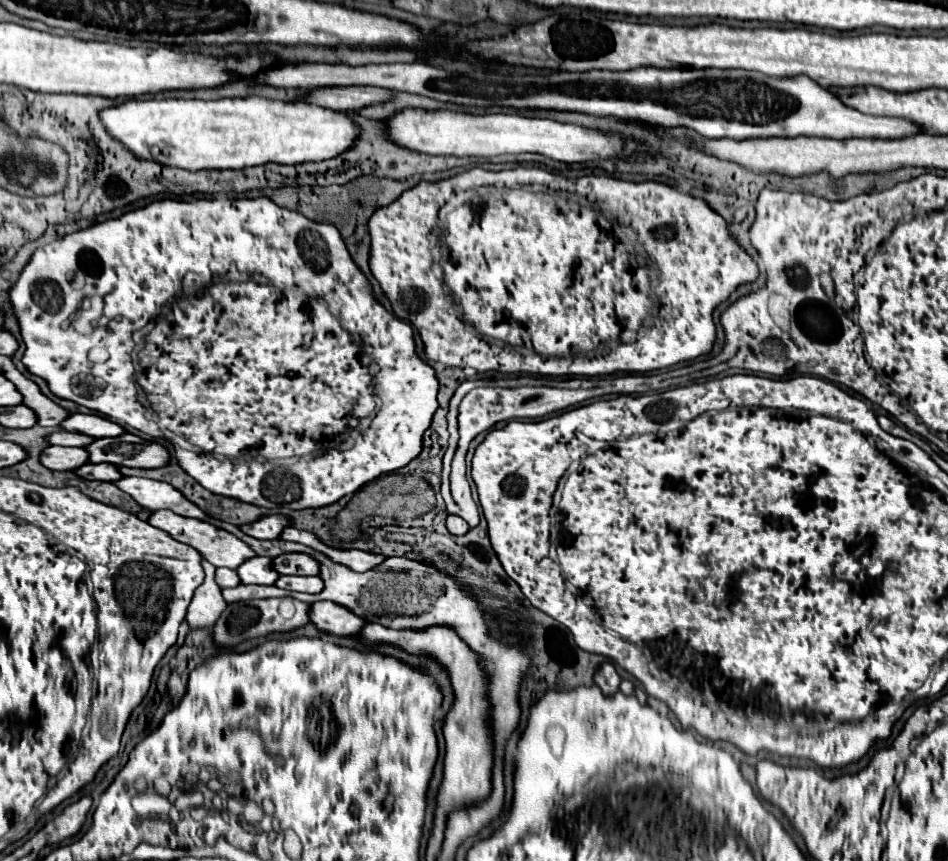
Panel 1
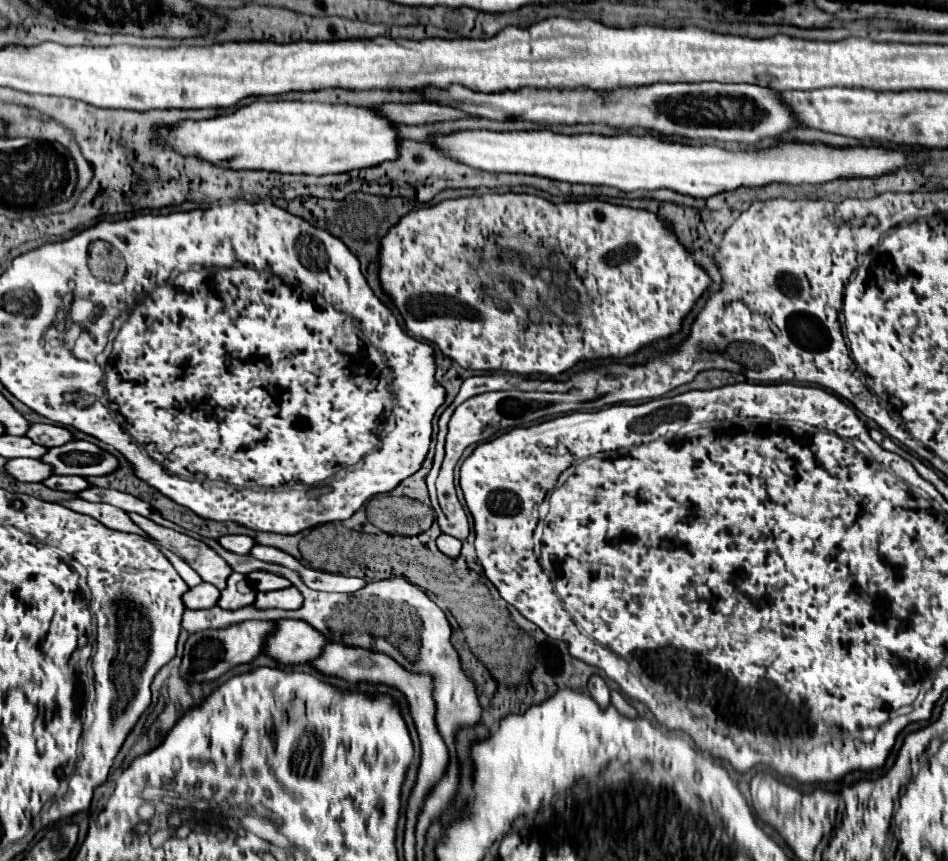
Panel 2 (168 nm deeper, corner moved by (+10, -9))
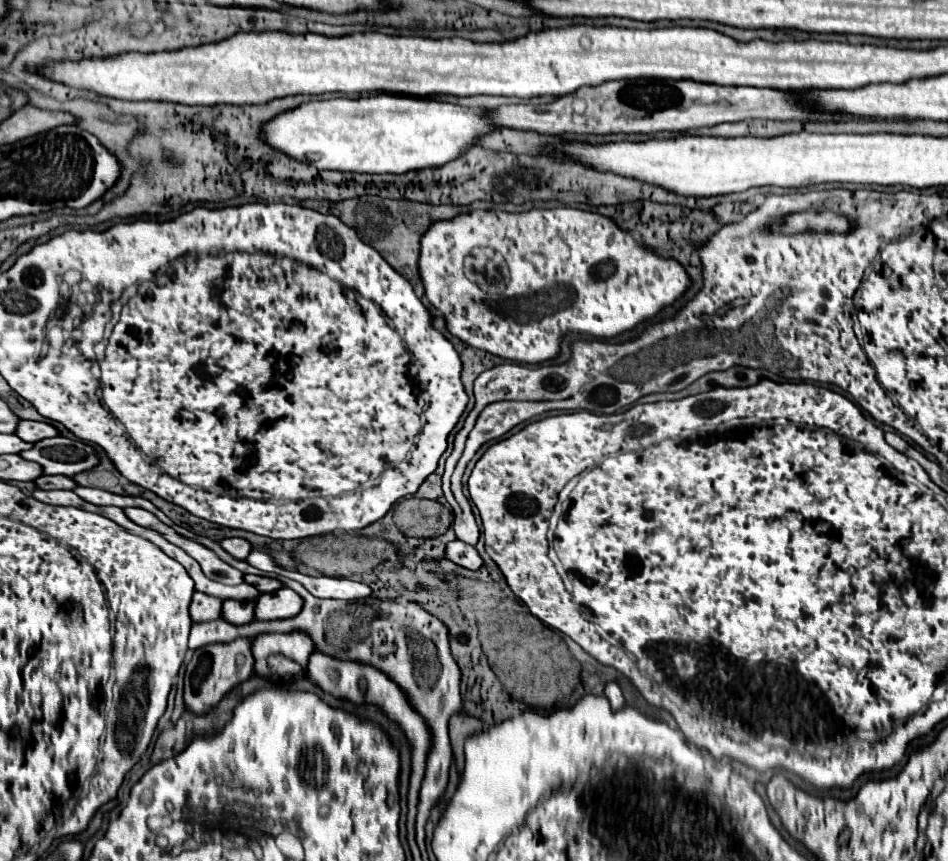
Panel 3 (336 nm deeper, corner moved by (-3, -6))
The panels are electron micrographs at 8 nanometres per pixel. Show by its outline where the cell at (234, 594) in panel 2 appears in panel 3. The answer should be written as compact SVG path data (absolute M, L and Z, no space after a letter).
M225 600L221 618L229 620L229 624L249 624L253 620L253 604L255 602L237 602L237 600Z

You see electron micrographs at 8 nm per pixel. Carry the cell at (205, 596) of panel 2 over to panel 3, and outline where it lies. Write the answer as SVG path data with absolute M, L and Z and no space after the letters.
M195 592L189 606L189 616L191 622L217 620L217 616L221 616L221 600L217 600L215 596L207 596L203 592Z

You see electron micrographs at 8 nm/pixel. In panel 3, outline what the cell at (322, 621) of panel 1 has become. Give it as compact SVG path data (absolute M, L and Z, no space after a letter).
M303 632L291 634L261 634L253 638L253 658L255 658L255 674L261 678L269 678L271 670L267 666L269 654L281 654L307 668L307 658L313 652L313 642Z

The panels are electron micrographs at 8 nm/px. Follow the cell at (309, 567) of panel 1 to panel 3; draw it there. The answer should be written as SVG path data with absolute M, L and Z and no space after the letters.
M247 574L243 580L247 584L251 584L251 586L255 586L259 592L275 592L275 590L281 588L281 582L277 582L273 578L263 578L263 576L251 576L251 574Z

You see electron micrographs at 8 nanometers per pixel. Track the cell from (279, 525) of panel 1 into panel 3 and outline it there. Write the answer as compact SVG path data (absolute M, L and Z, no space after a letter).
M225 538L219 544L227 554L231 554L237 560L245 560L245 556L249 556L249 552L251 552L251 544L243 538Z

